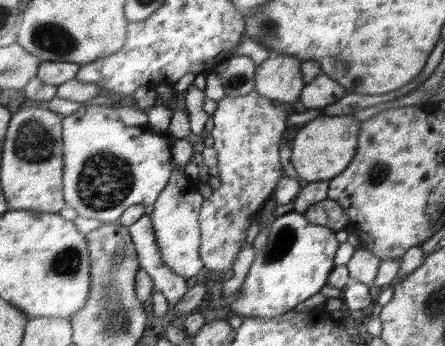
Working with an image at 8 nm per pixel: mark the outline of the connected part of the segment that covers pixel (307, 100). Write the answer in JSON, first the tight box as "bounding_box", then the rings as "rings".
{"bounding_box":[299,72,346,109],"rings":[[[322,72],[310,84],[305,85],[300,93],[299,101],[308,109],[322,109],[329,104],[334,104],[344,95],[346,95],[344,88]]]}

